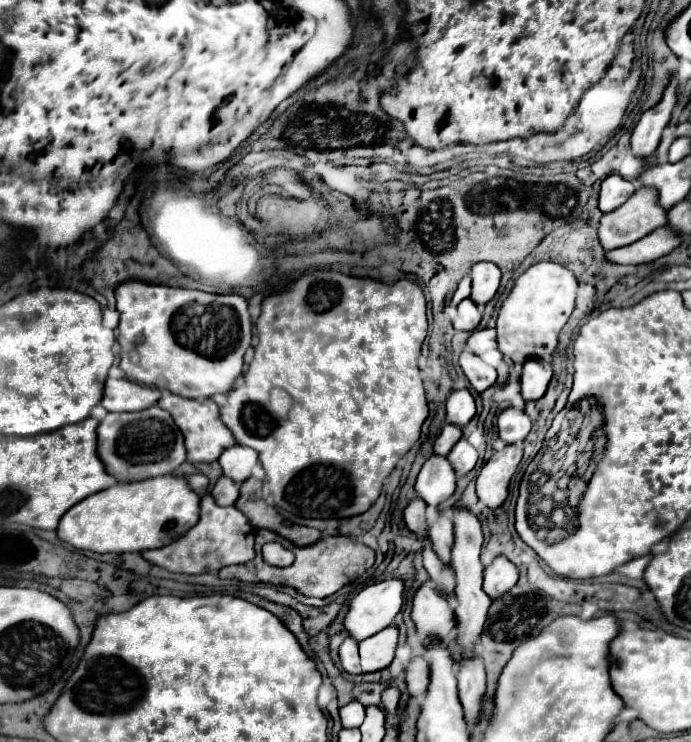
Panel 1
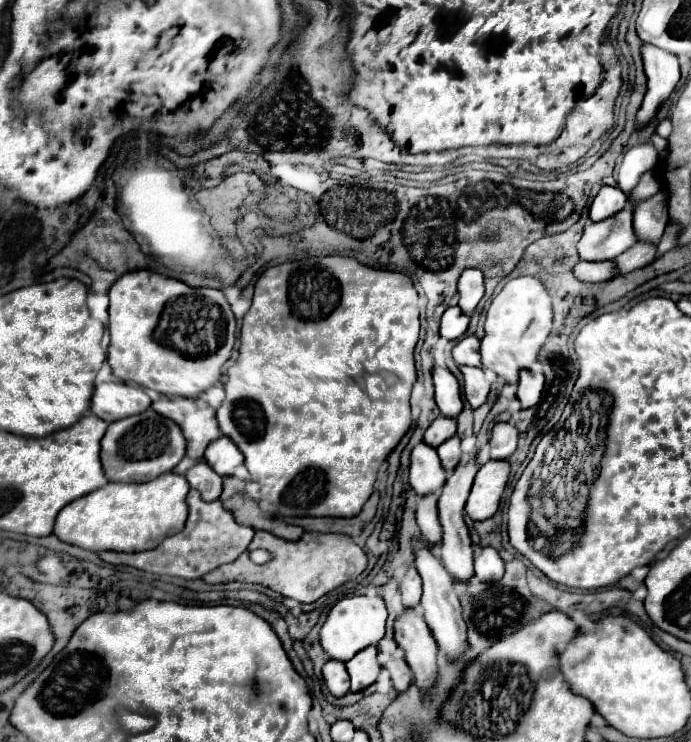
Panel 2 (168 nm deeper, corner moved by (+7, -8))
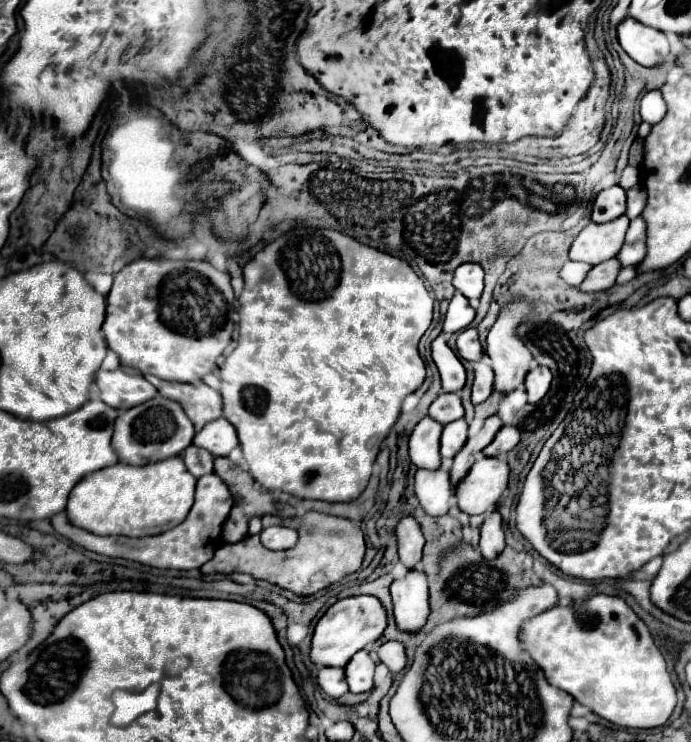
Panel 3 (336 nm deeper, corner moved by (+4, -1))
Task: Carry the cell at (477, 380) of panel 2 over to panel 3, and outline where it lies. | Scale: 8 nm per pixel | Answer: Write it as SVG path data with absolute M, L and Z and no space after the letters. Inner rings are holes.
M487 363L475 365L475 381L473 381L473 403L483 403L493 393L493 369Z

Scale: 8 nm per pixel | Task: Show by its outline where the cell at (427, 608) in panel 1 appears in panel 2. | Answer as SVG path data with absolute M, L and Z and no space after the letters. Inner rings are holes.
M410 568L406 578L402 580L400 592L402 592L404 608L418 608L420 596L422 596L422 580L420 580L420 576L418 576L418 572L414 568Z

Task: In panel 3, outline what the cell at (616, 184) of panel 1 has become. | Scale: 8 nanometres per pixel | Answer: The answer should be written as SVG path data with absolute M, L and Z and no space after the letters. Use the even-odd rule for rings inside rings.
M615 185L609 189L603 189L595 203L593 203L593 221L595 223L607 223L625 213L625 191Z

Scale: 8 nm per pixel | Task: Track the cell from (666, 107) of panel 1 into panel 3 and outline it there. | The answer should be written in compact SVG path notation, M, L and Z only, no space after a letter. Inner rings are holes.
M625 17L617 25L617 39L625 53L645 67L659 65L659 61L669 55L667 35L635 21L633 17Z

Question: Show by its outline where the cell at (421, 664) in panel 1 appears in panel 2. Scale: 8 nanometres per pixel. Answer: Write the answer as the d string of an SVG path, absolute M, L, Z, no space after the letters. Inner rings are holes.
M392 660L388 662L386 670L390 672L390 678L392 678L392 684L398 692L406 692L408 686L412 684L412 672L410 672L410 666L404 662L404 660Z

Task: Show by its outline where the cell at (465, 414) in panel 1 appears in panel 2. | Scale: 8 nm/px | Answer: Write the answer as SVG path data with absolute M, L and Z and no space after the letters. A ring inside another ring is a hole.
M436 366L432 374L436 386L436 404L440 408L440 414L448 418L458 418L458 414L462 412L458 380L452 376L452 372L446 366Z

